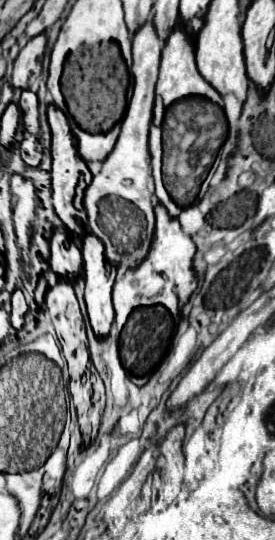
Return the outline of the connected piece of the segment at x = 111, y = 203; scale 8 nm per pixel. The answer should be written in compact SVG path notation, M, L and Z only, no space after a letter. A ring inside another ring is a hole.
M152 18L136 30L132 38L132 76L134 94L122 120L122 132L110 156L104 160L100 174L96 174L96 236L106 246L106 258L117 265L116 279L136 266L148 252L155 230L155 214L152 210L152 194L148 190L150 154L148 154L148 128L152 124L154 86L158 76L162 40L156 34Z

